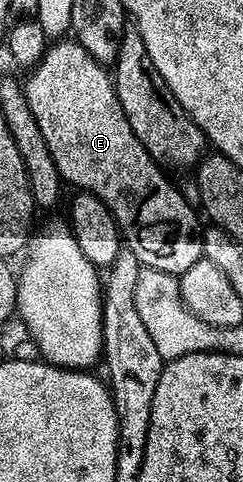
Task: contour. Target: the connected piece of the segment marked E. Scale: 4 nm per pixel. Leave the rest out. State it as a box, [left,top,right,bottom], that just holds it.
[22,38,203,278]

